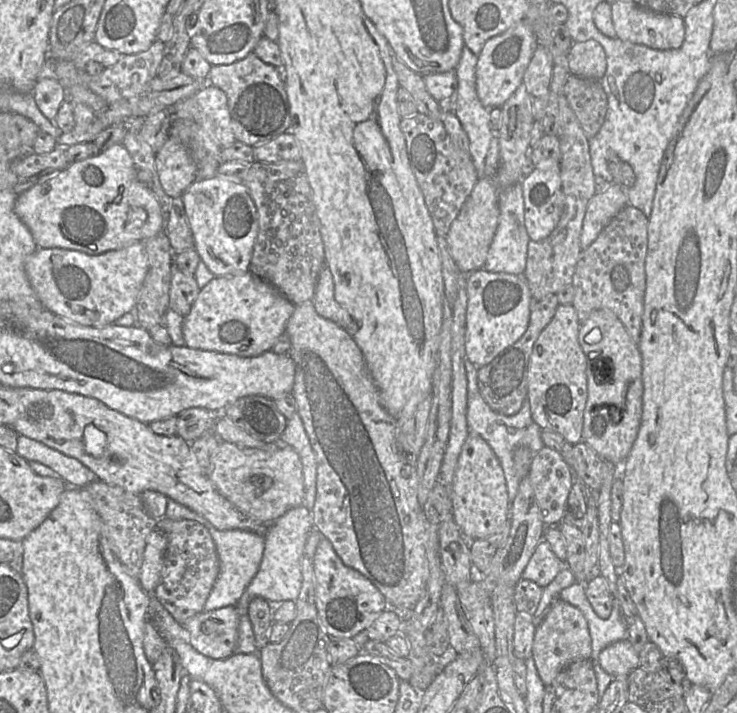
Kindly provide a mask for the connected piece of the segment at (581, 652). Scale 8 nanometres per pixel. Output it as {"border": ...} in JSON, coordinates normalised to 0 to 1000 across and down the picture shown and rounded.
{"border":[[[754,839],[729,878],[722,909],[722,923],[737,958],[741,962],[748,959],[776,930],[799,924],[802,905],[799,881],[791,860],[771,844]]]}

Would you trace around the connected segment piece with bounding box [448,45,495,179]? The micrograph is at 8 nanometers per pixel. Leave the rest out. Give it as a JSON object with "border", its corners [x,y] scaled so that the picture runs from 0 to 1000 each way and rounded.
{"border":[[[631,63],[627,69],[626,80],[620,94],[617,95],[617,104],[620,108],[620,126],[616,139],[608,142],[609,150],[619,160],[630,184],[636,195],[636,217],[646,237],[649,250],[657,247],[658,222],[662,215],[665,199],[668,196],[670,185],[664,178],[665,154],[657,150],[646,129],[646,91],[649,86],[649,77],[643,76]]]}

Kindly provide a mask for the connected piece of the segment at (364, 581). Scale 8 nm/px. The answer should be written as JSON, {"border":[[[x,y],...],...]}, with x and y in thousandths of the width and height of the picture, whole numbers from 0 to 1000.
{"border":[[[436,753],[431,762],[425,791],[431,864],[449,895],[479,895],[526,854],[526,846],[517,830],[490,804],[467,792],[441,753]]]}

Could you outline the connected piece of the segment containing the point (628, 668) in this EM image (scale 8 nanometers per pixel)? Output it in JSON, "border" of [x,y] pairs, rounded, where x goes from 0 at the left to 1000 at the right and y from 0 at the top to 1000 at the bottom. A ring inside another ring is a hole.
{"border":[[[845,896],[830,902],[821,907],[811,920],[811,930],[814,935],[833,952],[839,950],[852,950],[853,945],[863,937],[867,937],[867,920],[862,907],[853,896]]]}

